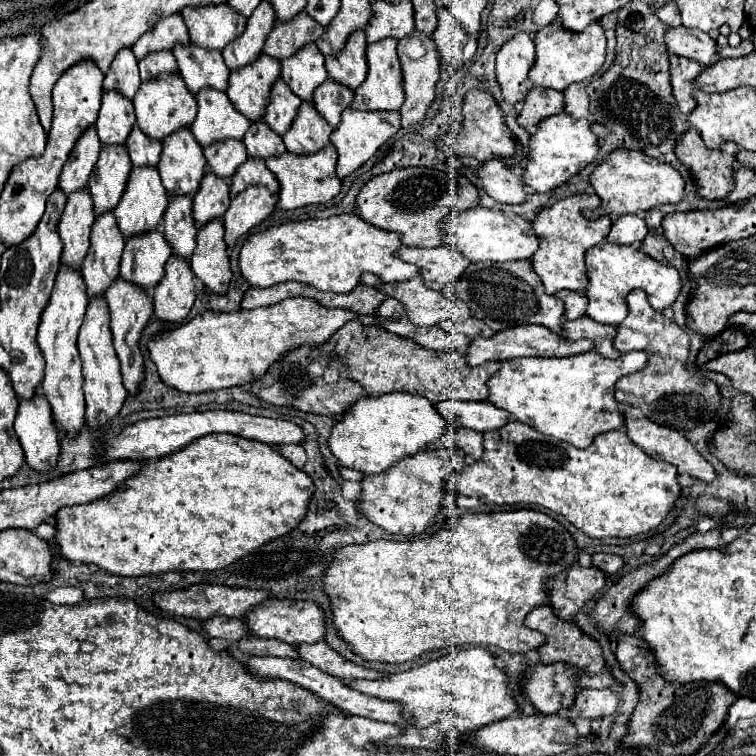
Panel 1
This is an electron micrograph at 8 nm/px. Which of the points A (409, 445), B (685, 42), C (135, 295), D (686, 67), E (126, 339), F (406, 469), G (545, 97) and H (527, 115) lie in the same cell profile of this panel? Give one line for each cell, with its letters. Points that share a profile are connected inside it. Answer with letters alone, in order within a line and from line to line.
A
B
C E
D
F
G H

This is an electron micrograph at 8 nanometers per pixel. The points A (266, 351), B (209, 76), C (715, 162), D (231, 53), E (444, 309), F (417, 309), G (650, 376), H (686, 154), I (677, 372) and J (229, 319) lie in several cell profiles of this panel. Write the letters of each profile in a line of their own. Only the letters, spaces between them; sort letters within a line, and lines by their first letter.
A J
B
C H
D
E F
G I

